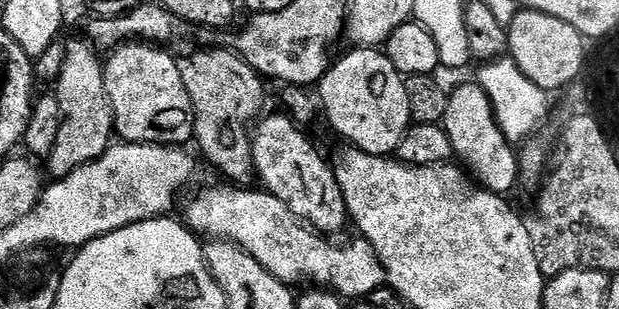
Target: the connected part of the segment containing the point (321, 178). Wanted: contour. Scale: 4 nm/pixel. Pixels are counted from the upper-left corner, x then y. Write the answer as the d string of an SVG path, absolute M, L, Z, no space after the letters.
M269 113L261 117L252 131L252 163L256 166L256 174L264 181L261 182L263 189L269 194L278 196L278 200L282 200L282 204L286 204L286 208L290 208L290 212L294 212L294 216L301 222L325 236L336 236L332 234L338 233L344 225L349 225L350 222L346 200L342 196L342 188L336 179L336 171L330 165L329 159L327 162L320 155L319 148L304 135L307 133L297 126L287 113L279 113L272 115Z

